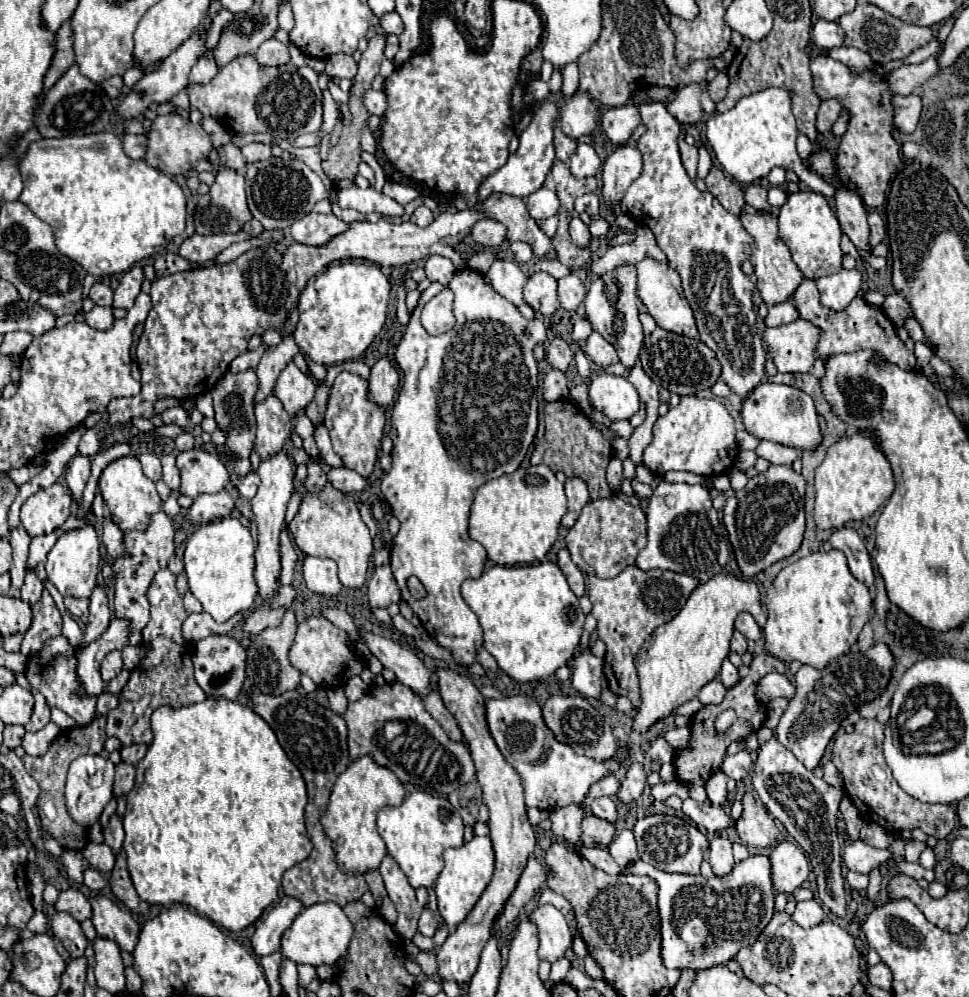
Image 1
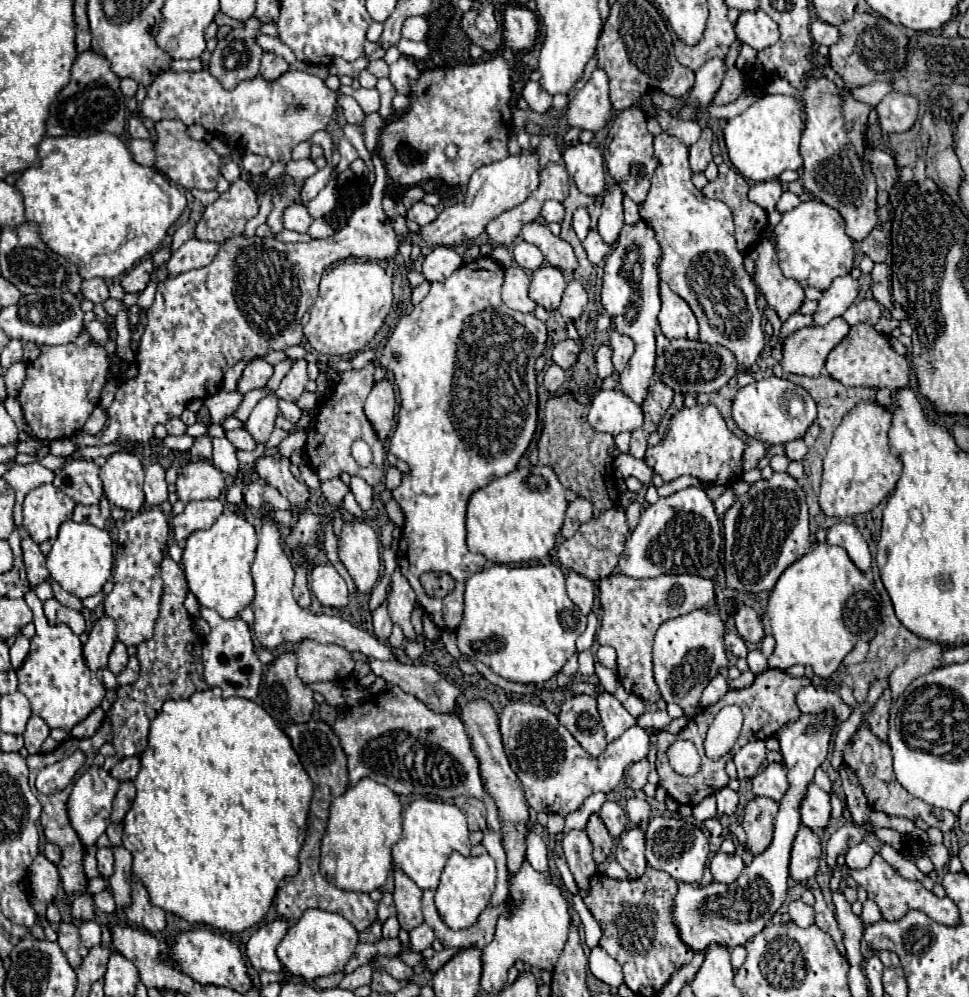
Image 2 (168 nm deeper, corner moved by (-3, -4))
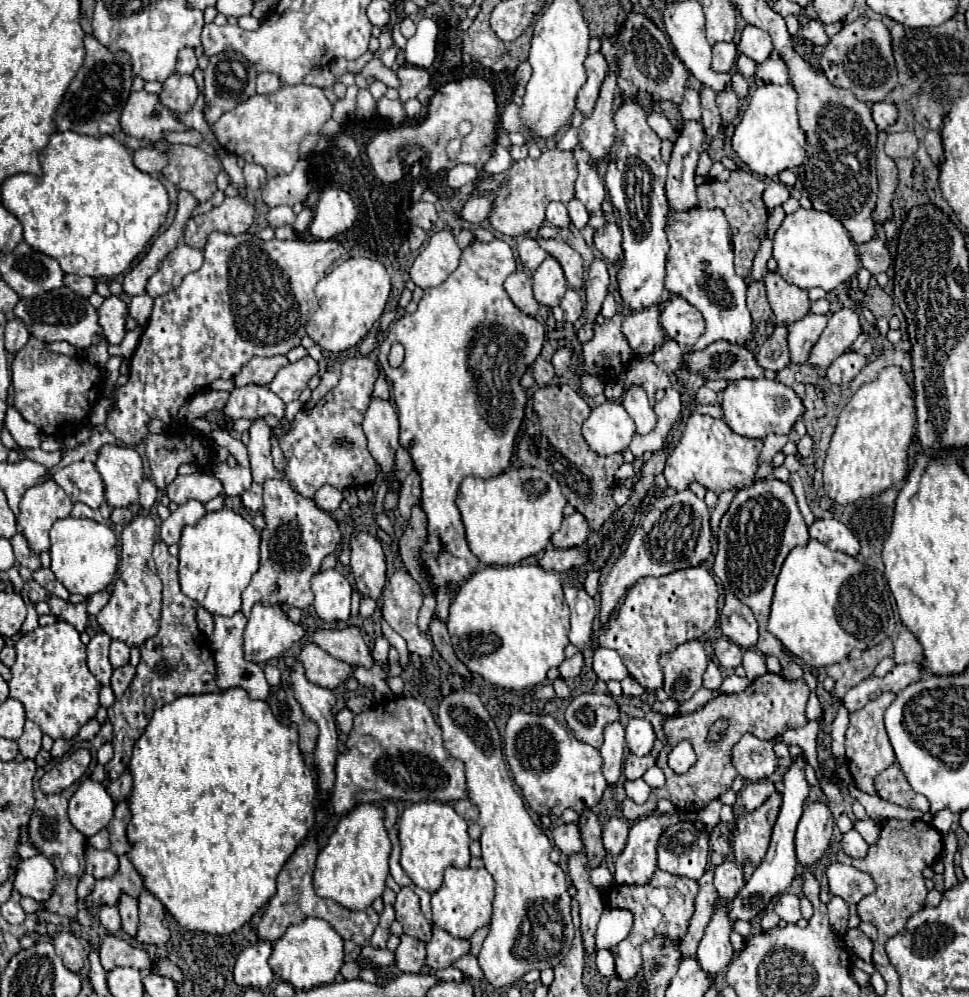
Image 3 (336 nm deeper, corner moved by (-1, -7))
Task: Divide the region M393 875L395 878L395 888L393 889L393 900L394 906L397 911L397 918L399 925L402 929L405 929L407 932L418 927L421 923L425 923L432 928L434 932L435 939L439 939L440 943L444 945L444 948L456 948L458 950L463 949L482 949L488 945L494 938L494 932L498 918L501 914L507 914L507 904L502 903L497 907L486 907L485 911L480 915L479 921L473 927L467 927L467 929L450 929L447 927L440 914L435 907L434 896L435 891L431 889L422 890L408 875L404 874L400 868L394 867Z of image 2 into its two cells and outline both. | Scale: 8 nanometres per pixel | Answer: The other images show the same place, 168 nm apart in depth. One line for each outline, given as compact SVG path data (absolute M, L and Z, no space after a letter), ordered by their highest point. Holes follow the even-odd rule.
M394 867L392 872L395 878L393 900L399 925L410 932L414 927L425 923L421 905L423 890L400 868Z
M431 889L423 890L422 913L424 922L432 928L435 939L439 939L444 948L463 949L482 949L488 945L494 938L494 932L498 918L501 914L507 914L507 904L502 903L497 907L486 907L480 915L479 921L473 927L467 929L450 929L447 927L434 903L435 891Z

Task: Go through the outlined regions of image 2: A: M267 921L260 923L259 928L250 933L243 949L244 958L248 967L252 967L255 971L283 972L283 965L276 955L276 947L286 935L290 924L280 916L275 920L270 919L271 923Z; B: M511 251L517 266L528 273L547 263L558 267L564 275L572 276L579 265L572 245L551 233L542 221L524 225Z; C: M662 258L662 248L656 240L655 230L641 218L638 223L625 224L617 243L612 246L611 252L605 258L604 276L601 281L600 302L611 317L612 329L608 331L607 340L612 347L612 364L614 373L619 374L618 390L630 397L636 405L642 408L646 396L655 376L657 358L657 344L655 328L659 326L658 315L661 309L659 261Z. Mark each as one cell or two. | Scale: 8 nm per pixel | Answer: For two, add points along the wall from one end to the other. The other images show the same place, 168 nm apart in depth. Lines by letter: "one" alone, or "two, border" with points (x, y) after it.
A: one
B: two, border (519, 237), (531, 242), (541, 252), (546, 262)
C: two, border (613, 328), (626, 333), (634, 341), (634, 352), (618, 373)

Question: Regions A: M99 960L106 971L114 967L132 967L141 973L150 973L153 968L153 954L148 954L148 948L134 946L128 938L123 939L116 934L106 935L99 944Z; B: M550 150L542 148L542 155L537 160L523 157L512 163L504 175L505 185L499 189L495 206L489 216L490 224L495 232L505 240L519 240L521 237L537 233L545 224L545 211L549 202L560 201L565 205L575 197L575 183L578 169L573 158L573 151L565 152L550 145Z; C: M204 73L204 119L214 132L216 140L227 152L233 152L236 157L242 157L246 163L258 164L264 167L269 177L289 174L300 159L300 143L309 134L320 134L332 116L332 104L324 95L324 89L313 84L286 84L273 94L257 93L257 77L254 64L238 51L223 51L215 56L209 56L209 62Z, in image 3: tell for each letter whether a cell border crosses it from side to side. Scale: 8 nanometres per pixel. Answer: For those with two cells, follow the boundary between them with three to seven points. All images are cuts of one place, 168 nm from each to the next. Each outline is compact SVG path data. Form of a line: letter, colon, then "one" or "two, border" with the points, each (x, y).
A: one
B: one
C: two, border (256, 93), (226, 111), (210, 125)

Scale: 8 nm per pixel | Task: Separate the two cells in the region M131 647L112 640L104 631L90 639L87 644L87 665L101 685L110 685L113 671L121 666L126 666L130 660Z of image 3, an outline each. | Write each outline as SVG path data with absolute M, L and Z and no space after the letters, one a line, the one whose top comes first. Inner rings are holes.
M104 631L98 633L90 639L87 644L87 665L101 685L110 685L113 674L112 665L110 665L109 648L112 638L106 635Z
M112 640L109 648L109 659L113 671L129 663L130 653L131 647L128 647L124 642L120 642L120 640Z

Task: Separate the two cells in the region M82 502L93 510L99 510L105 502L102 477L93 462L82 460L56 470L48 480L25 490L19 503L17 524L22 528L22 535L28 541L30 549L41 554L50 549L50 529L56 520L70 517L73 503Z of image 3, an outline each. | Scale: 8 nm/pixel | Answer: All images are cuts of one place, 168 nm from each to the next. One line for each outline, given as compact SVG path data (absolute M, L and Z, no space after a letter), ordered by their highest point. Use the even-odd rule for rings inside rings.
M83 459L56 470L51 477L72 499L72 503L82 502L93 510L99 510L105 502L102 477L93 462Z
M52 477L25 490L16 517L32 551L36 554L49 551L50 529L56 520L70 517L72 507L72 499Z

